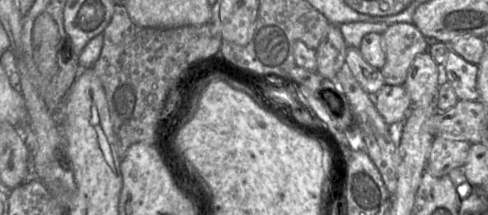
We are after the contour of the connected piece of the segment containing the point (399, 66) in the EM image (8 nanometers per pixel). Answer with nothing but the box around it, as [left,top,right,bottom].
[381,23,428,85]

